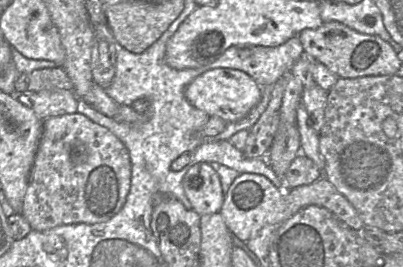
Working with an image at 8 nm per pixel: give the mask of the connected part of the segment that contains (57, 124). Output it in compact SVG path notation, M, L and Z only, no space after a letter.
M78 112L49 117L43 120L43 131L30 171L21 215L36 231L61 225L106 222L125 205L131 175L129 152L110 130Z

